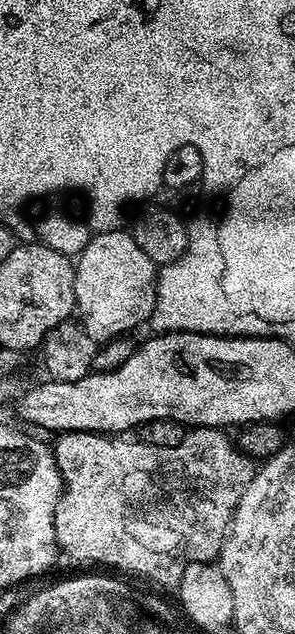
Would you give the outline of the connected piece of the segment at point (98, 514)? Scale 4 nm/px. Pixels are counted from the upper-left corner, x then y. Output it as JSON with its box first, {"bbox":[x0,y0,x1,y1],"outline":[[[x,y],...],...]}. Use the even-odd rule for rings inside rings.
{"bbox":[52,427,256,588],"outline":[[[199,427],[190,429],[183,434],[180,445],[175,447],[153,447],[141,441],[129,443],[126,437],[111,437],[106,433],[95,433],[92,431],[68,431],[57,436],[58,444],[53,444],[52,450],[54,459],[58,462],[58,468],[62,471],[64,486],[62,496],[56,509],[56,537],[59,548],[66,551],[74,559],[91,559],[94,563],[103,563],[103,568],[119,567],[122,571],[131,571],[134,575],[143,575],[146,579],[151,579],[154,583],[159,583],[162,587],[177,588],[178,578],[182,575],[188,563],[198,560],[210,561],[222,550],[222,535],[226,532],[227,525],[230,524],[230,514],[234,511],[234,506],[240,501],[244,489],[252,481],[256,470],[256,463],[251,456],[243,453],[232,439],[229,439],[225,430],[217,427]],[[226,453],[227,457],[234,463],[221,463],[216,459],[217,455]]]}

